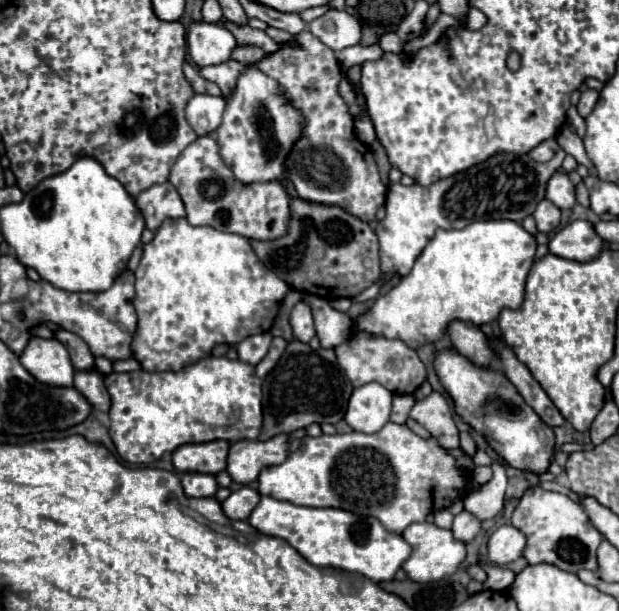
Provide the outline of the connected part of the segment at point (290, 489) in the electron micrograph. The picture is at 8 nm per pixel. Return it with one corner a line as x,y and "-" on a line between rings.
387,422
375,434
349,432
305,438
283,464
261,470
259,492
299,506
343,508
375,516
389,532
401,534
409,524
423,522
427,514
463,498
467,480
435,438
423,440
407,426

